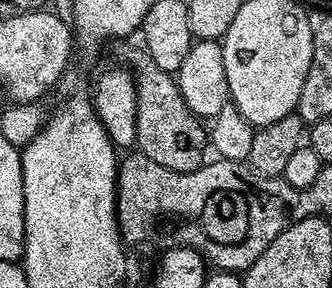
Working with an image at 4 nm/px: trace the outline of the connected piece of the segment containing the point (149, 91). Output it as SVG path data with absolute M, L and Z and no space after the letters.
M137 40L122 41L120 46L121 58L126 62L122 63L131 71L137 93L136 149L155 160L155 164L163 164L163 168L171 168L175 172L198 170L203 164L201 153L207 150L207 130L202 119L193 114L191 108L187 108L177 87L176 77L159 69L144 45L140 41L133 41Z

